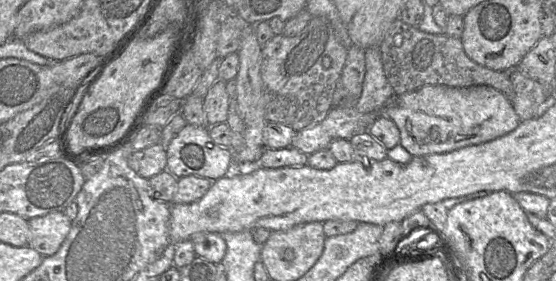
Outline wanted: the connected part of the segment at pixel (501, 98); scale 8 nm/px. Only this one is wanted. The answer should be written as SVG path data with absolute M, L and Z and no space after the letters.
M424 85L396 95L381 114L395 122L400 131L400 145L412 156L446 153L491 141L510 133L521 122L511 101L501 91L487 85Z

